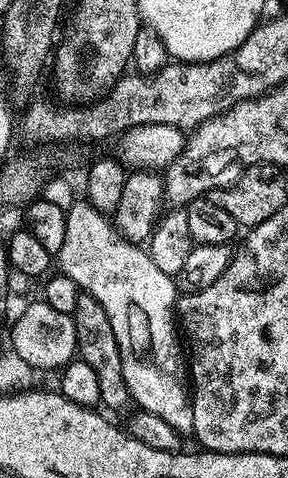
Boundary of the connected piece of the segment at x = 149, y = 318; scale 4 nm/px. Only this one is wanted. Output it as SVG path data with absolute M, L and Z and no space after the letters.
M85 199L76 200L66 210L66 217L65 241L57 254L58 272L71 277L73 283L85 287L86 292L95 297L97 303L105 309L117 339L117 347L121 351L121 371L125 371L125 387L131 401L139 404L140 410L157 415L157 419L165 419L165 423L169 423L169 427L176 429L180 435L190 434L193 427L192 394L184 377L185 353L177 332L176 282L153 263L146 248L134 241L127 241L115 229L112 218L94 209Z

